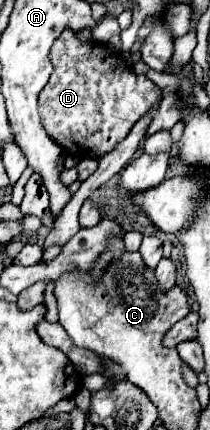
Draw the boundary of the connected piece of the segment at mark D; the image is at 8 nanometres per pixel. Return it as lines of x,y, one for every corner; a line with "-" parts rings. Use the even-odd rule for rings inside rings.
64,30
64,34
54,42
50,48
50,62
54,66
48,84
40,92
38,110
42,118
42,126
48,136
62,146
68,156
76,160
84,158
100,158
102,154
110,152
118,142
122,142
132,126
162,100
162,90
150,82
146,76
136,74
124,60
120,60
106,44
88,42
82,44
72,30

